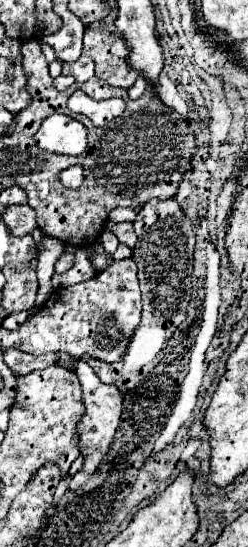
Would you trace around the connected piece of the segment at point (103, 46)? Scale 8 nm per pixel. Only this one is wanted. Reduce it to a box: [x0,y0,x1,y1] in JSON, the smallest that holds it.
[84,27,140,89]

